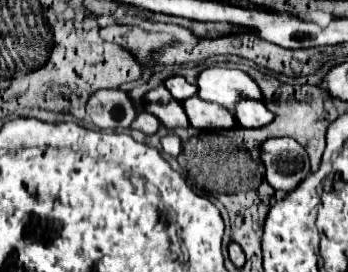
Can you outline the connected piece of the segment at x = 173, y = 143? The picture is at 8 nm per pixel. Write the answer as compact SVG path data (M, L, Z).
M169 132L169 134L165 134L163 138L161 138L161 146L163 146L163 150L167 152L167 154L171 154L171 156L179 156L179 152L181 152L181 138L177 136L177 134L173 134L173 132Z

